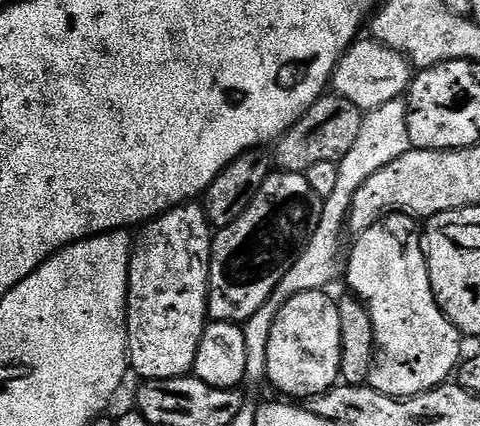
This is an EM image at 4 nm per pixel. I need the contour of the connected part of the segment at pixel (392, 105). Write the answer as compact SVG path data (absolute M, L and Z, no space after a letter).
M396 98L385 102L384 105L367 112L360 127L360 133L352 149L339 160L335 190L330 197L323 200L320 212L315 224L315 229L310 237L309 244L302 251L302 255L289 267L284 277L280 279L272 295L244 324L241 324L244 333L244 345L247 354L247 368L245 369L245 386L256 387L264 383L267 371L268 340L271 336L272 325L275 323L275 315L283 308L287 300L300 293L316 290L325 290L329 284L340 275L340 241L342 229L345 230L351 201L355 197L360 185L372 177L385 165L391 164L396 158L403 156L411 150L408 137L406 103L403 98Z

